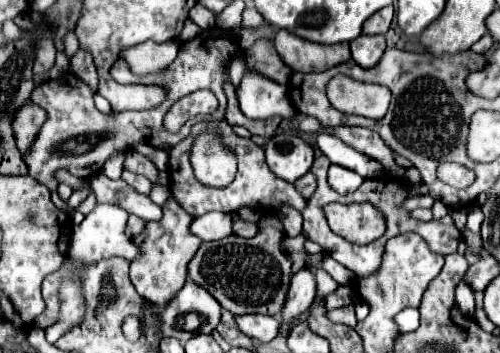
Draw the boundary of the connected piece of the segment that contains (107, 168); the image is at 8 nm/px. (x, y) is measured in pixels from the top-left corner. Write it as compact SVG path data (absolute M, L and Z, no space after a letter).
M117 151L117 155L111 155L109 161L105 161L105 165L101 167L101 173L109 179L119 179L123 171L123 161L125 161L125 153Z

